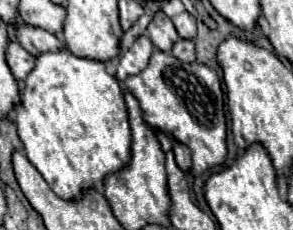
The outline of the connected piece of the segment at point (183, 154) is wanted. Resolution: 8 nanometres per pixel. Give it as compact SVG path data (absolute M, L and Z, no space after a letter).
M173 142L173 152L175 152L175 162L181 170L189 170L191 168L191 150L181 144L181 142Z

